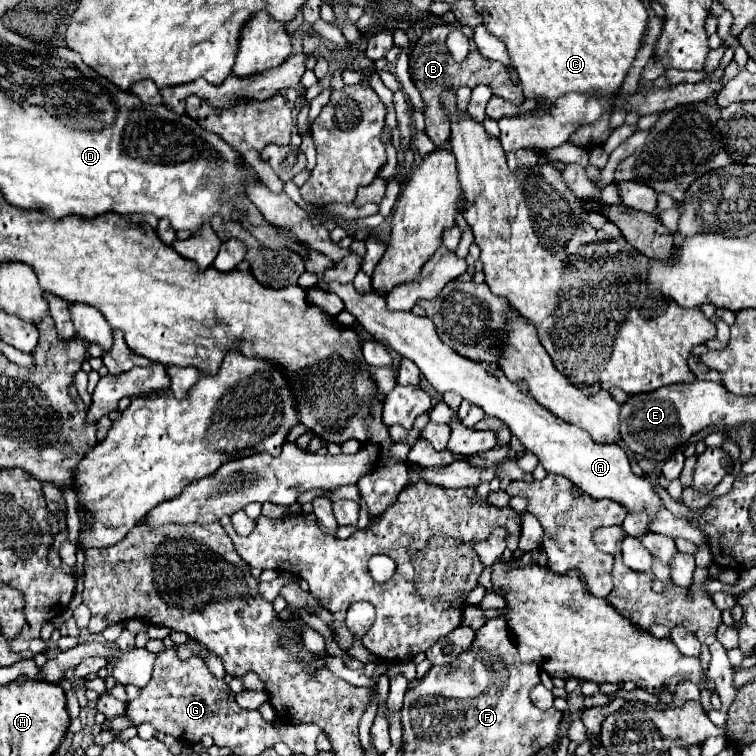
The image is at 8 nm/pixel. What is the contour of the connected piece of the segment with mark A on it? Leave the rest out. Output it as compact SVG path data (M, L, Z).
M308 250L308 256L304 258L304 268L306 272L318 276L318 286L322 290L334 292L340 296L340 300L344 302L344 310L350 312L356 318L356 322L366 332L372 334L374 340L386 344L388 348L398 352L402 358L412 360L420 368L424 378L440 394L456 392L470 404L480 406L488 416L496 416L502 422L506 422L512 434L526 446L526 450L532 450L538 456L546 472L566 476L590 496L596 496L598 500L600 498L616 500L622 506L626 506L626 510L630 512L646 508L650 514L650 520L654 520L662 502L654 494L652 482L648 478L632 474L628 456L622 446L598 444L588 436L586 430L560 420L558 416L548 412L544 406L534 402L524 382L510 382L498 364L474 362L460 356L438 338L432 320L428 320L426 316L420 318L420 316L414 316L412 312L392 312L386 308L384 296L378 296L376 292L362 294L354 288L354 284L340 284L340 282L324 284L324 272L326 268L334 268L334 262L328 256L322 256L322 252Z

